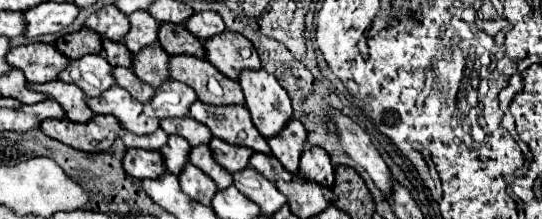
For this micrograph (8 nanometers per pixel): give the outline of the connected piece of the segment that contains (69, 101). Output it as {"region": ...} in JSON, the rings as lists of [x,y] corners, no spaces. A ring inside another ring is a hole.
{"region":[[[51,81],[51,83],[41,83],[41,85],[29,85],[29,87],[49,95],[59,105],[63,105],[63,109],[71,121],[85,123],[93,117],[93,111],[87,107],[85,95],[77,85],[63,83],[63,81]]]}

